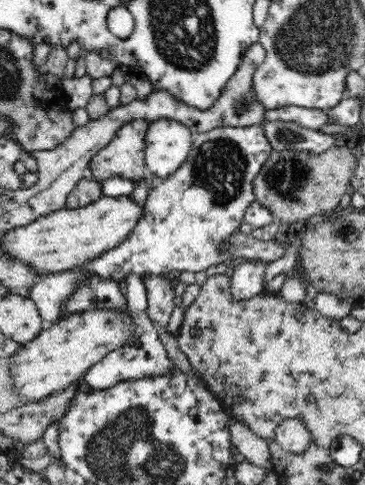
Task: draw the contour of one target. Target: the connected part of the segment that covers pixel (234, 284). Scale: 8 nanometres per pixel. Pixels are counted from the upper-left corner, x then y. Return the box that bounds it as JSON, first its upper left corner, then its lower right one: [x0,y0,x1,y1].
[230,261,267,300]

